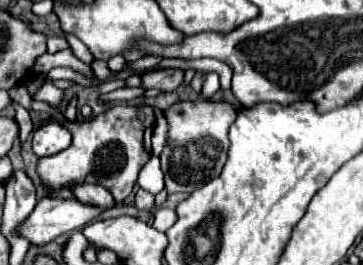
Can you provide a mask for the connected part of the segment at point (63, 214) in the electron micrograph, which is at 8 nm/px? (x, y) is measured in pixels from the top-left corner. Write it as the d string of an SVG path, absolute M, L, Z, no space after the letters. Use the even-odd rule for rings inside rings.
M44 198L22 222L18 232L26 236L30 244L42 246L60 234L86 226L106 210L110 208L96 208L94 204L86 204L76 198Z

